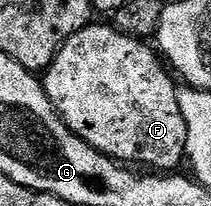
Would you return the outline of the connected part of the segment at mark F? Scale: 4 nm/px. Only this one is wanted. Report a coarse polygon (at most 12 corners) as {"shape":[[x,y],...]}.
{"shape":[[89,24],[45,70],[59,118],[119,163],[184,160],[176,78]]}

